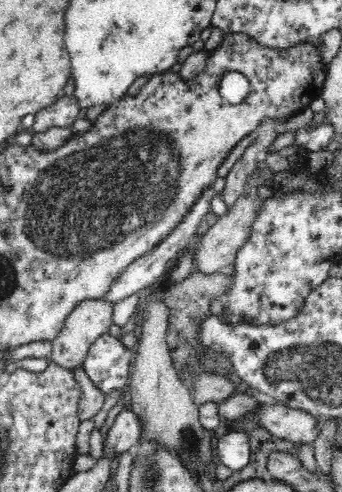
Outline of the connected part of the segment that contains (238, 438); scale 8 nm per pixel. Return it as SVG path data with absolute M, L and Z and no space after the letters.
M237 429L226 432L217 442L219 461L233 471L249 465L251 448L248 435Z

